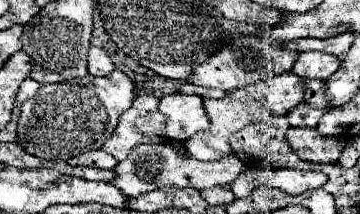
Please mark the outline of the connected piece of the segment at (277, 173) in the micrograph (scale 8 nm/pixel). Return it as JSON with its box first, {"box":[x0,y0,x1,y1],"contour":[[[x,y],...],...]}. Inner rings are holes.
{"box":[261,169,327,195],"contour":[[[263,169],[261,185],[277,187],[289,195],[301,195],[307,189],[321,187],[327,181],[325,173],[317,171],[291,171],[291,169]]]}

